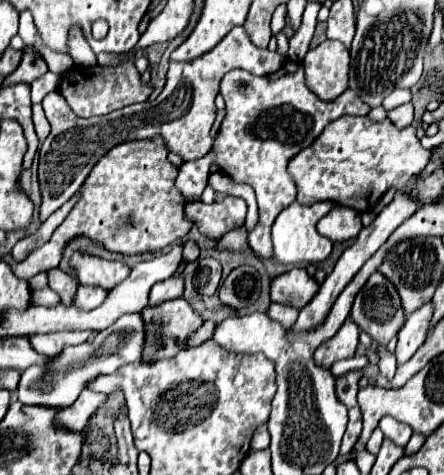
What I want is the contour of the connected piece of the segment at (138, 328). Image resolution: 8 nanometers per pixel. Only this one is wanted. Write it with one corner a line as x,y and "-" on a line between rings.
127,314
121,316
115,324
111,324
109,328
101,330
93,340
87,340
79,346
65,346
57,356
53,356
53,360
45,366
29,366
23,374
21,374
21,382
17,386
17,400
25,406
43,406
43,408
57,408
57,410
65,410
69,408
81,394
83,388
87,388
89,382
93,382
95,378
103,376
103,374
113,374
119,366
129,364
139,360
139,350
143,350
145,344
145,336
143,336
143,320
139,314

